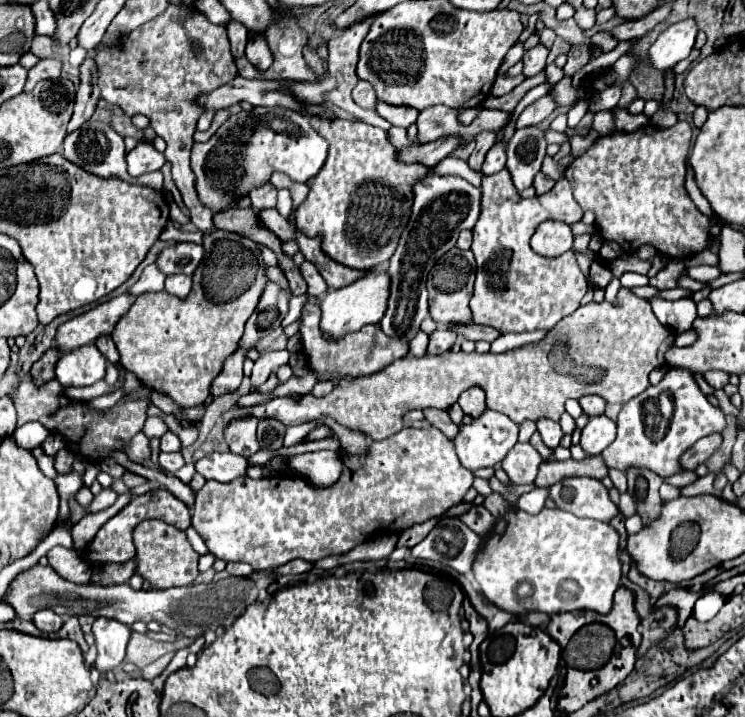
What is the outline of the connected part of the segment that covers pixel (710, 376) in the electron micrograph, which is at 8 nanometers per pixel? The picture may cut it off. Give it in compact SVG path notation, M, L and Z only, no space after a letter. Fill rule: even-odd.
M711 370L711 372L705 372L703 378L709 382L709 386L713 388L723 388L727 382L729 382L729 374L727 372L721 372L721 370Z

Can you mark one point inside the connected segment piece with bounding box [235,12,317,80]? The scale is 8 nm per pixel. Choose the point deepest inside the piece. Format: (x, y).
(286, 40)

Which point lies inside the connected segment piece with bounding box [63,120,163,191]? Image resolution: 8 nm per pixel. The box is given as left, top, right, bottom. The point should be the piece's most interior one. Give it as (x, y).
(96, 147)

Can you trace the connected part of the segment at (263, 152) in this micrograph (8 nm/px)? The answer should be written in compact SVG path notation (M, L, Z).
M255 106L237 118L227 118L207 142L195 142L191 148L191 170L203 206L223 212L235 194L249 194L267 184L273 172L285 172L293 182L307 182L321 170L325 158L327 142L311 128L309 118L283 106Z

